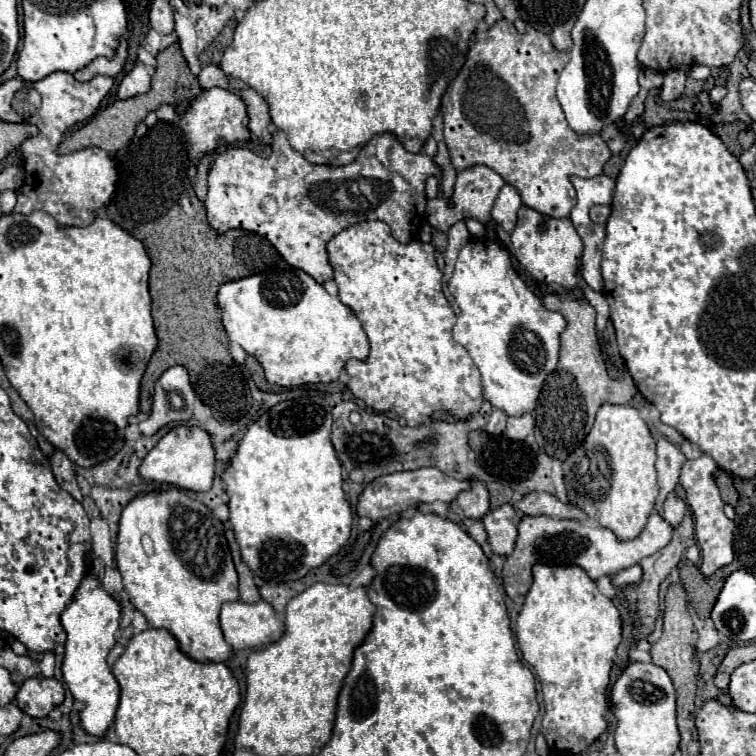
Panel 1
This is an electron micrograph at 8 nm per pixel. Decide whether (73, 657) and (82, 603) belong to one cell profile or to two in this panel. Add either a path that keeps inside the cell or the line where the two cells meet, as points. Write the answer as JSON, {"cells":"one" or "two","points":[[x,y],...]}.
{"cells":"one","points":[[75,655],[96,616]]}

